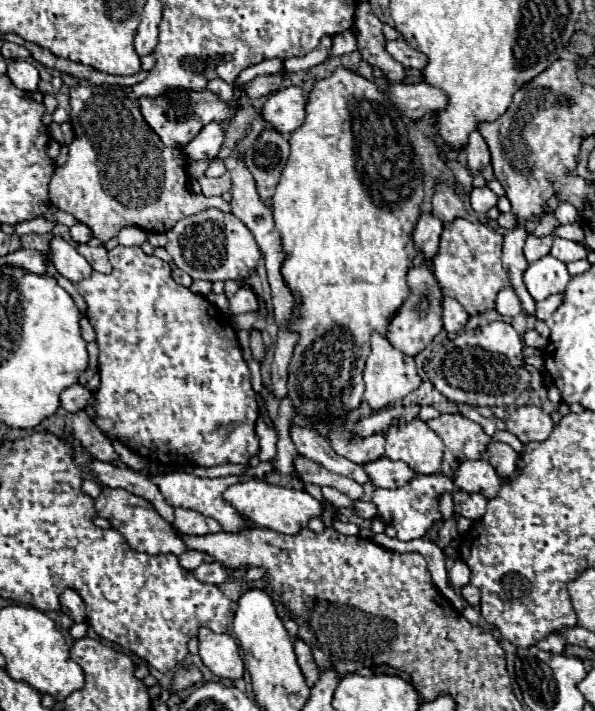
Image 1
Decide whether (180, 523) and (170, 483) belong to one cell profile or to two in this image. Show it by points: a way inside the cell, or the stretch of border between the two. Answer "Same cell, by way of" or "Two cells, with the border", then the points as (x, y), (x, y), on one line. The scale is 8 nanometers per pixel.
Two cells, with the border (174, 508), (190, 508), (200, 512), (203, 516), (210, 516), (221, 524), (222, 529)

